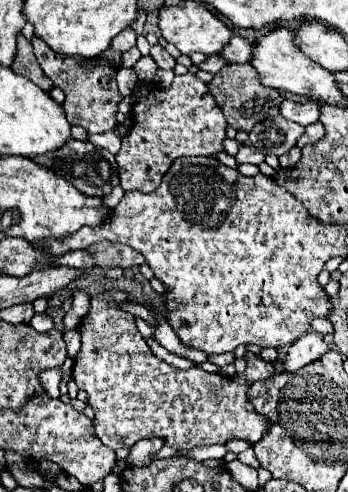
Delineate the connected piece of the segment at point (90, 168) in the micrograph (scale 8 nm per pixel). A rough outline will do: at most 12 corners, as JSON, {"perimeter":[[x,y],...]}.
{"perimeter":[[89,140],[31,160],[67,178],[81,194],[119,184],[115,156]]}

